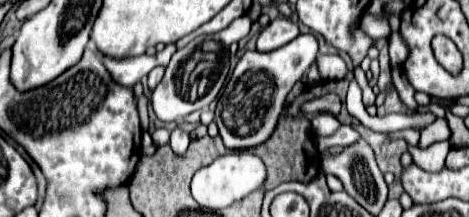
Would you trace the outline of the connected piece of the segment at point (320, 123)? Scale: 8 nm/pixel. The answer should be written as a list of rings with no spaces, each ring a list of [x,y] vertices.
[[[319,113],[313,117],[313,131],[315,135],[333,135],[341,127],[339,119],[331,113]]]

